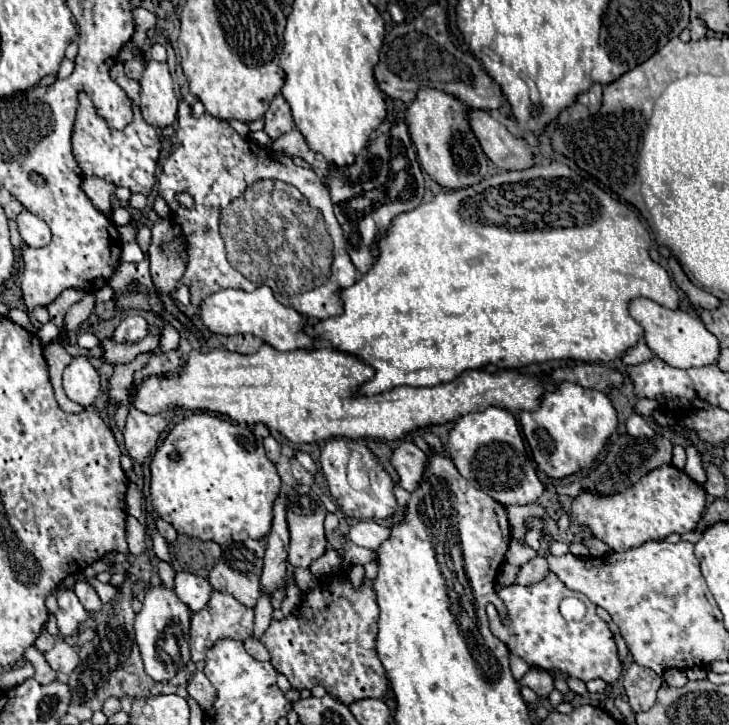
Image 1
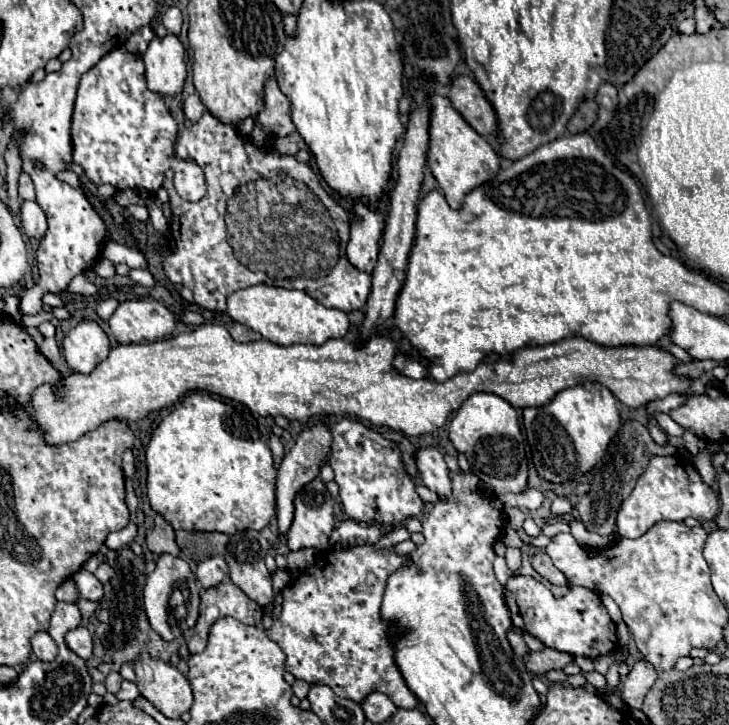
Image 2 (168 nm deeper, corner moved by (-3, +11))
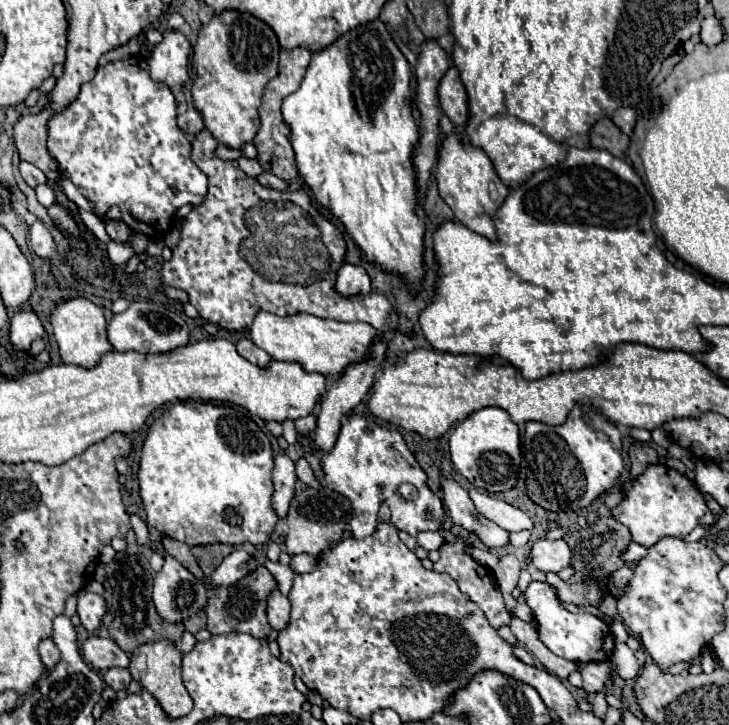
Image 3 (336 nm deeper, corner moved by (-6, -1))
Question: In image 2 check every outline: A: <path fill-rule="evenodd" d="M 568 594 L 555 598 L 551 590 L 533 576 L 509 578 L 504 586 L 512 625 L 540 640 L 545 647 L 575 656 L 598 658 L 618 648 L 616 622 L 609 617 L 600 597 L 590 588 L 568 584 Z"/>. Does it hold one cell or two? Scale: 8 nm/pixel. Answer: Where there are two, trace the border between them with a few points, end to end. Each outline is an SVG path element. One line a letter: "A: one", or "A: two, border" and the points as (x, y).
A: one

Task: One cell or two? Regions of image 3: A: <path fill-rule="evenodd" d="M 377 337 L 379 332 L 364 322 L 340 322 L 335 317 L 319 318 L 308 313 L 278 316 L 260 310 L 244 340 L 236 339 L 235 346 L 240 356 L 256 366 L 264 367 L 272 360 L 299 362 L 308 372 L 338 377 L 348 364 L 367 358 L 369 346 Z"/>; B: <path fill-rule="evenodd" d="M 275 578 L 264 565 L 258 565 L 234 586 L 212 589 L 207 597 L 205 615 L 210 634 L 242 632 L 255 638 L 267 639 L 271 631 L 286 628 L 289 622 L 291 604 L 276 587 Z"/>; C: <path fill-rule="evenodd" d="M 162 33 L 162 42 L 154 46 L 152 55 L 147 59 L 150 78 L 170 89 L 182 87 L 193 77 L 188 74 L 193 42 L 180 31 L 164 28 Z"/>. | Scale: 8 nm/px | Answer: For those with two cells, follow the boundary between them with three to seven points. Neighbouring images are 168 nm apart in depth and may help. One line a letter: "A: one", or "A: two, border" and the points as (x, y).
A: two, border (247, 334), (260, 347), (272, 359)
B: two, border (276, 589), (274, 588), (267, 595), (265, 608), (267, 622), (273, 628)
C: one

